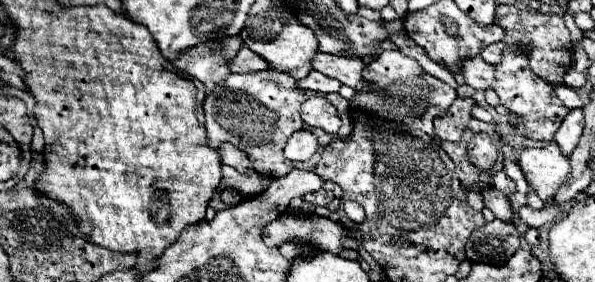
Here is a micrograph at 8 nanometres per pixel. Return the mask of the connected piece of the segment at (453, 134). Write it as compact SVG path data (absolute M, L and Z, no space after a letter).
M456 98L454 106L450 108L450 112L442 118L436 118L436 136L440 140L458 140L462 136L462 132L466 130L468 122L470 122L470 110L472 110L474 100L470 98Z

